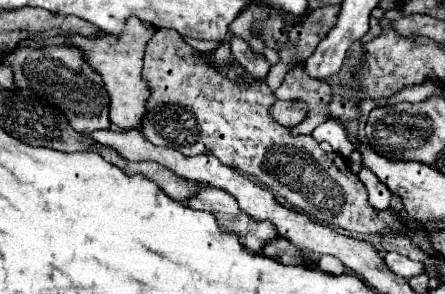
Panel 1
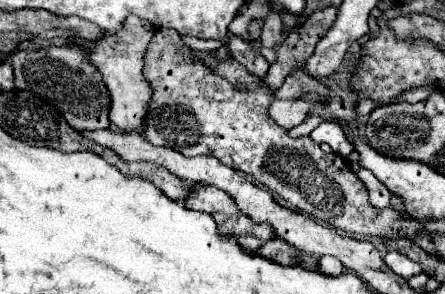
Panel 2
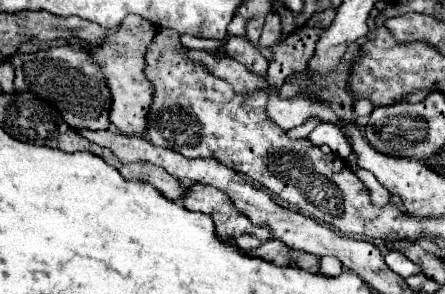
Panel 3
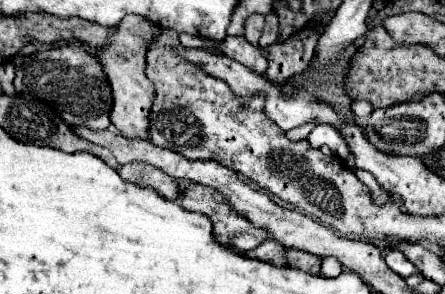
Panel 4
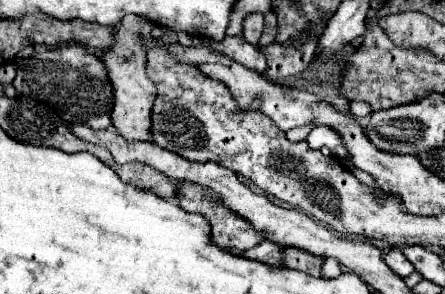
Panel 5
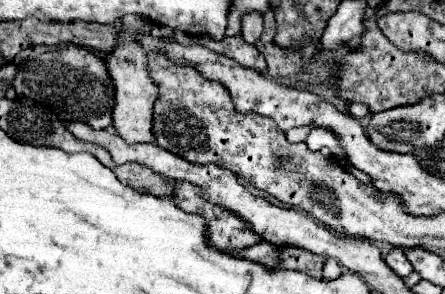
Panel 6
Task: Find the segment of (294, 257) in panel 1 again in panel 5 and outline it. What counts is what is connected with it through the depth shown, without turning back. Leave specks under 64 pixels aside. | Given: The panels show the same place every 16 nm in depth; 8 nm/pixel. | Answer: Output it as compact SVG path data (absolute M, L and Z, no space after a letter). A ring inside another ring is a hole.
M264 240L256 248L250 248L248 252L240 252L240 256L248 256L248 260L262 260L262 264L280 266L282 264L282 246L274 244L270 240Z

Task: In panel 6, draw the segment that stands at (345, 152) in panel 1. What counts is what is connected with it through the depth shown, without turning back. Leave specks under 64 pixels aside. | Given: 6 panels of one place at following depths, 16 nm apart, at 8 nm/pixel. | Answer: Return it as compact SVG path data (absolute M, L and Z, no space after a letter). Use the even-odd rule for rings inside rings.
M312 128L312 132L310 132L310 134L308 134L308 138L304 140L304 144L308 146L308 150L310 150L310 152L318 152L320 148L328 146L328 148L330 148L330 152L332 152L334 156L344 158L344 152L340 150L336 136L332 136L332 132L328 132L326 128Z

